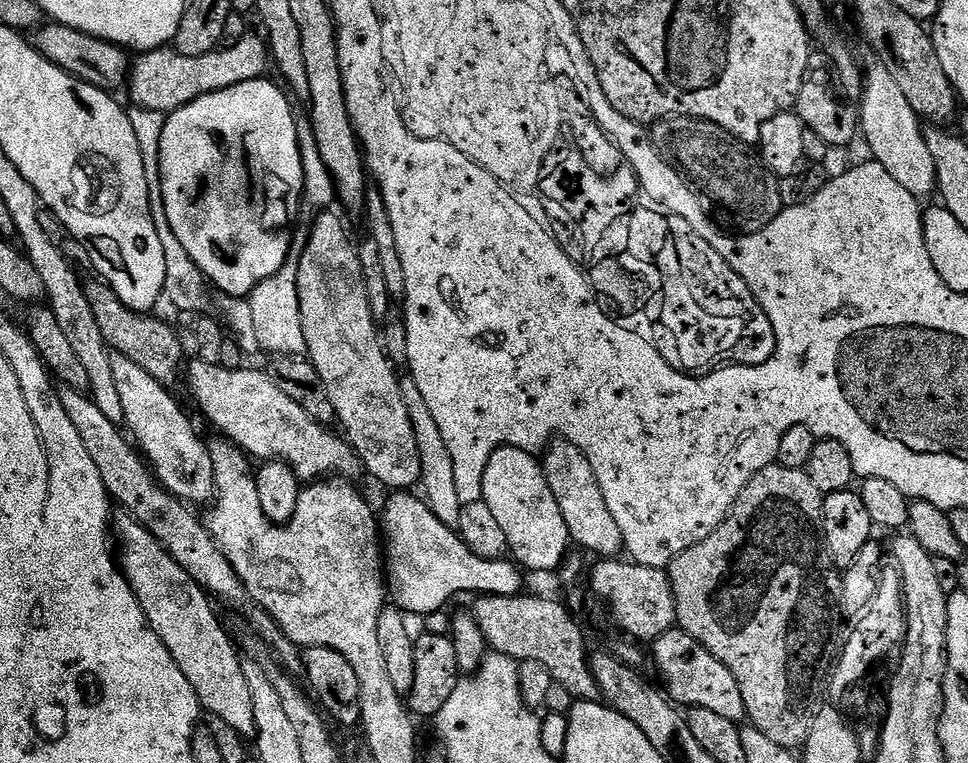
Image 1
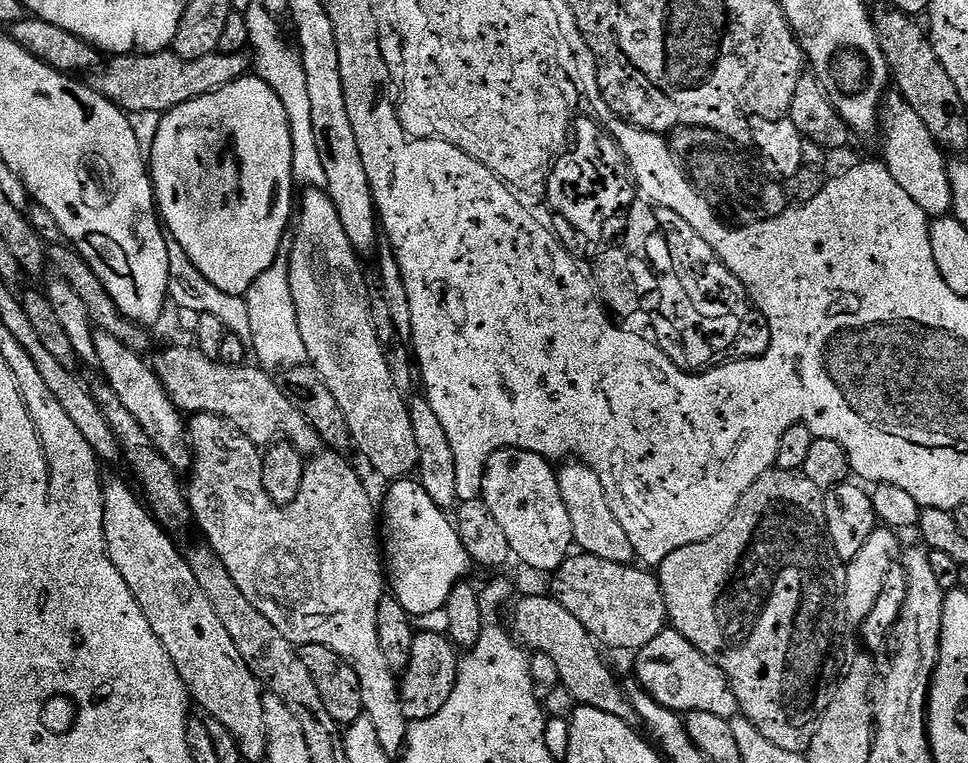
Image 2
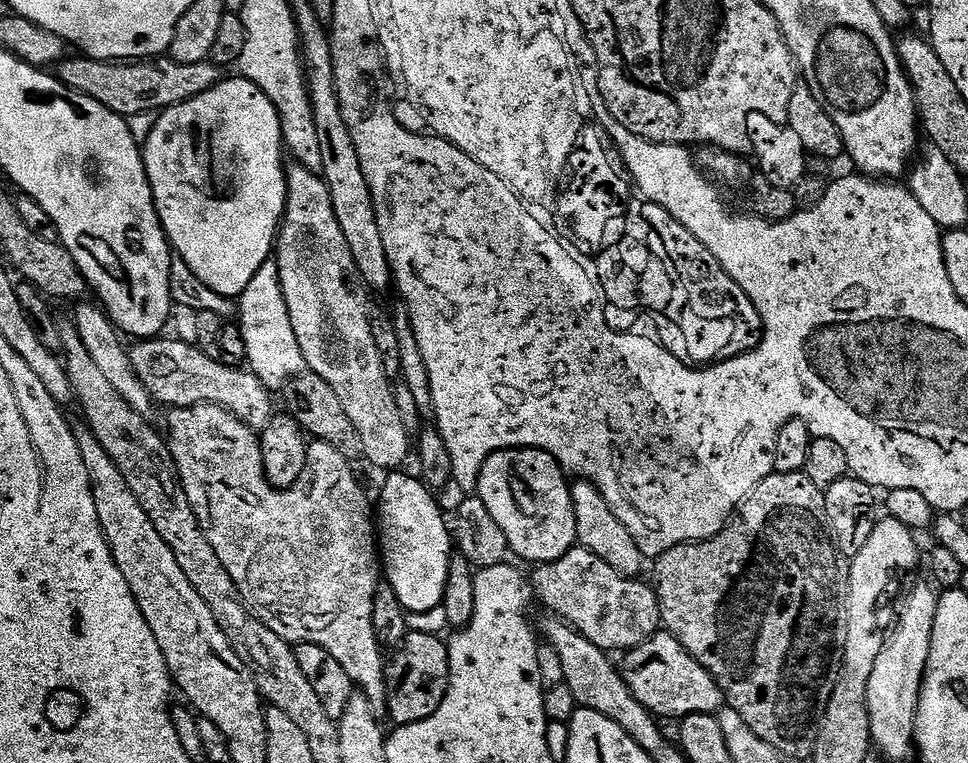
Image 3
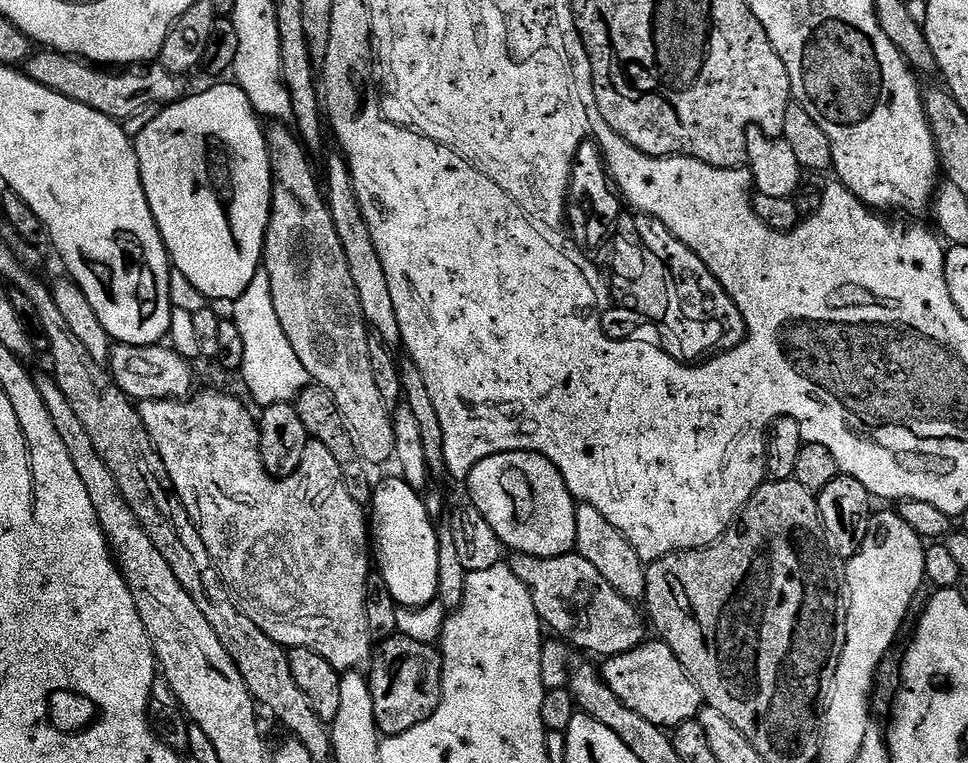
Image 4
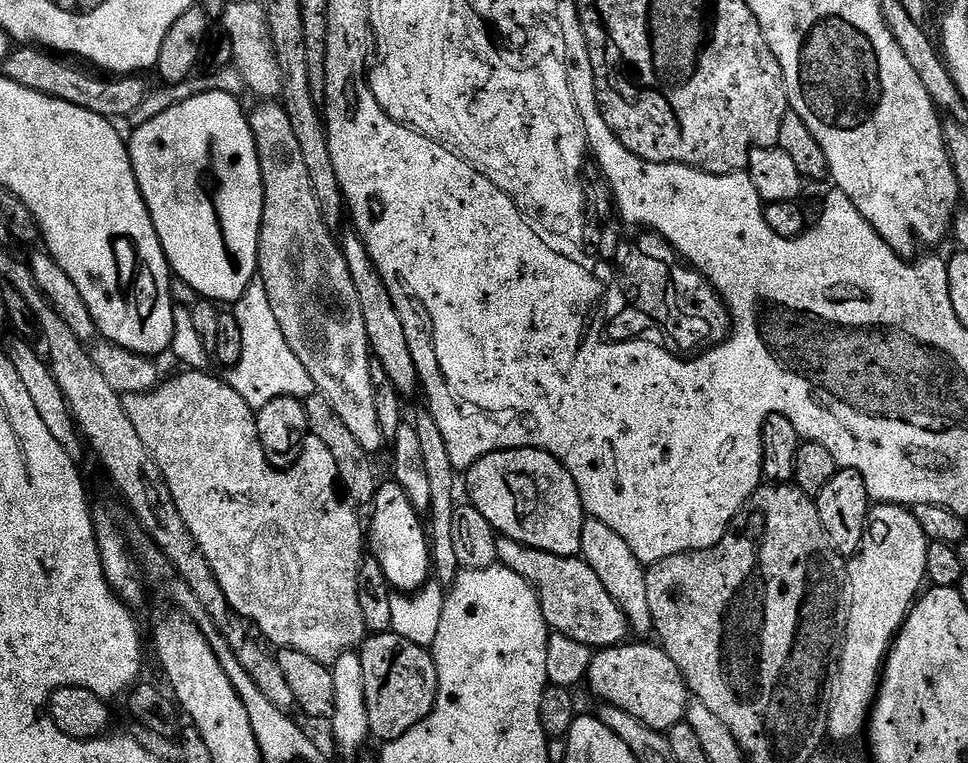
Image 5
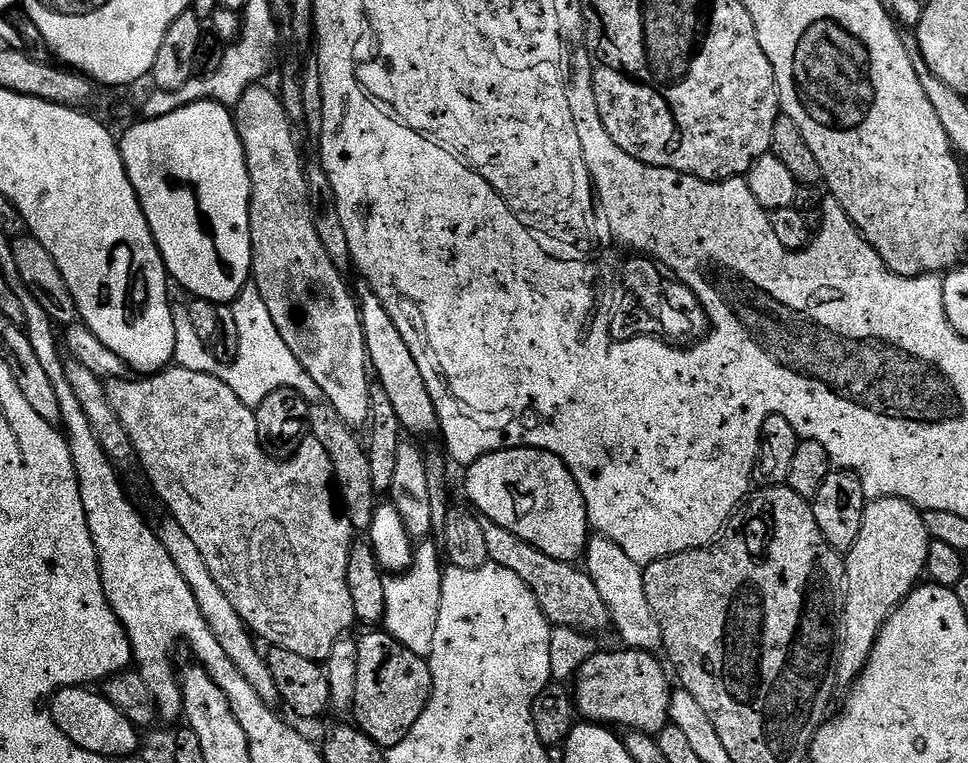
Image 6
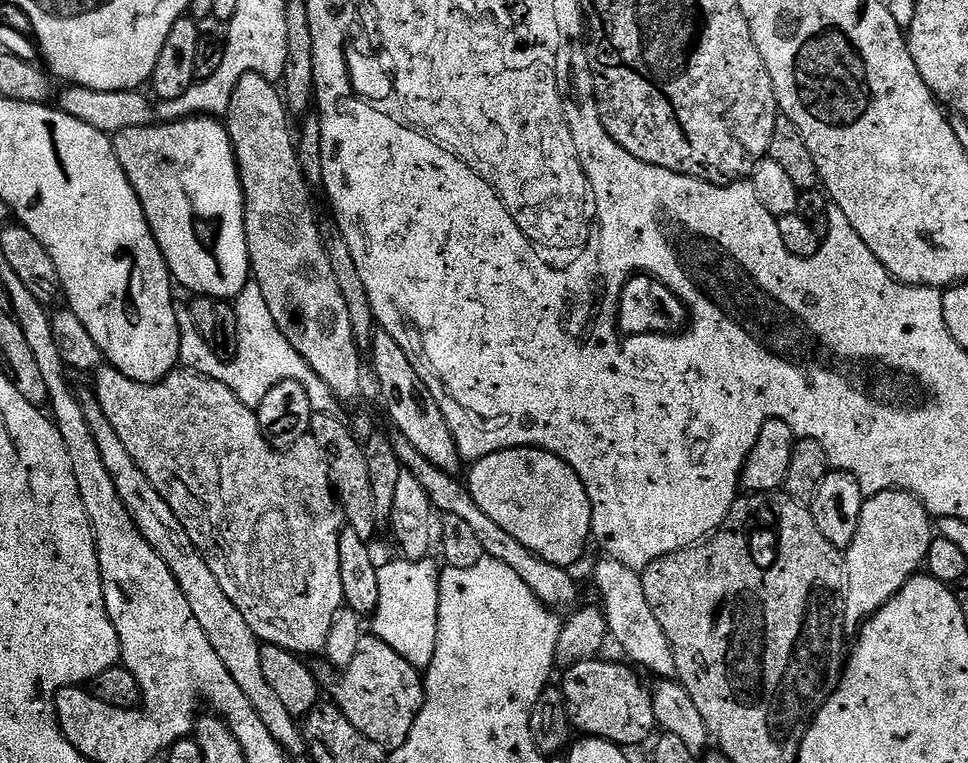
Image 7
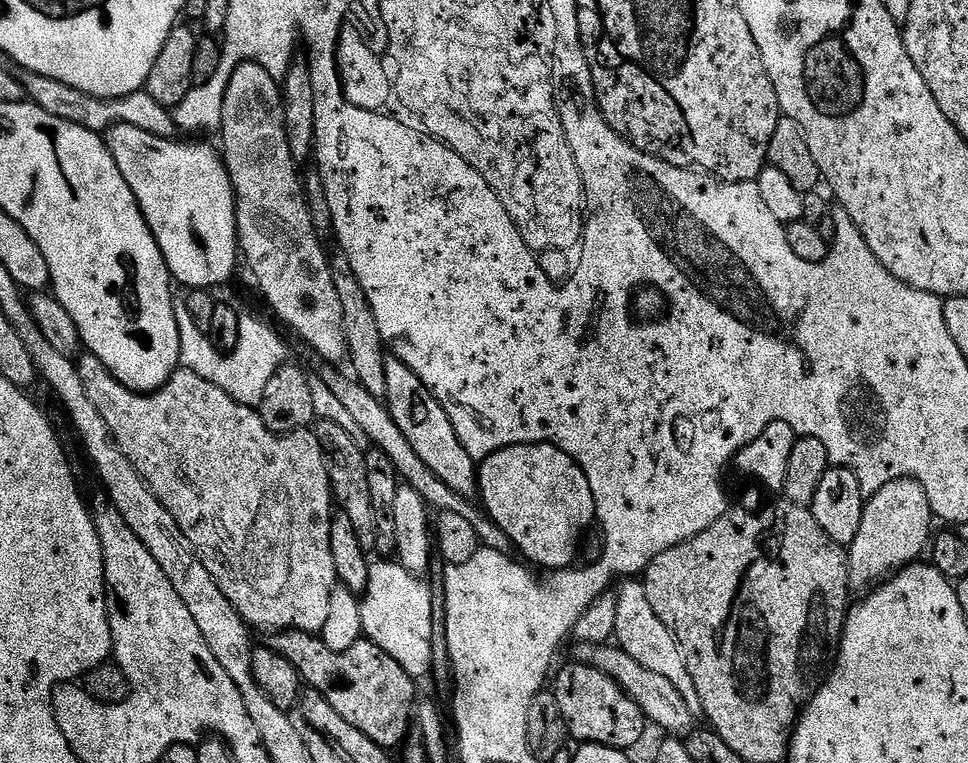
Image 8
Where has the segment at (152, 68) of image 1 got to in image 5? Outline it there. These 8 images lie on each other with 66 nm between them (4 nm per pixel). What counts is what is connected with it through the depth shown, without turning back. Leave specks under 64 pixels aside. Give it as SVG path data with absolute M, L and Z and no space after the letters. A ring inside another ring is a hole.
M20 46L2 61L2 74L18 86L26 86L38 94L46 94L58 98L62 102L70 102L74 106L82 106L82 110L90 110L99 116L109 118L126 118L146 102L150 91L136 74L124 74L119 78L105 78L103 75L91 76L80 68L75 68L67 59L57 58L36 46ZM40 51L40 52L39 52ZM48 55L48 56L47 56ZM53 56L53 57L52 57ZM60 59L60 60L55 60ZM65 60L65 61L64 61ZM108 79L108 80L103 80Z

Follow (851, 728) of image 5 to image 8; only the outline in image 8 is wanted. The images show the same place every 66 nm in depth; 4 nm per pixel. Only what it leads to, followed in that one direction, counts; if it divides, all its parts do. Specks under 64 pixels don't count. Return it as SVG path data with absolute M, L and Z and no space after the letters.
M898 478L894 482L886 482L886 486L882 486L882 490L865 503L862 526L858 526L854 542L846 548L851 591L867 593L883 584L888 577L896 575L900 569L917 563L929 547L934 532L932 524L934 517L930 498L926 498L926 490L918 481Z

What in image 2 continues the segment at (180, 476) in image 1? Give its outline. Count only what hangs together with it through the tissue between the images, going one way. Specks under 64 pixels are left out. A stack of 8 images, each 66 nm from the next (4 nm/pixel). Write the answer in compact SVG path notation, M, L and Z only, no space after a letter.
M97 330L94 334L94 347L98 349L98 371L104 375L103 383L118 394L118 402L130 410L146 432L146 438L159 450L177 473L187 473L190 468L190 448L186 443L186 420L180 409L175 408L172 399L166 394L153 369L144 365L144 358L127 348L110 334Z

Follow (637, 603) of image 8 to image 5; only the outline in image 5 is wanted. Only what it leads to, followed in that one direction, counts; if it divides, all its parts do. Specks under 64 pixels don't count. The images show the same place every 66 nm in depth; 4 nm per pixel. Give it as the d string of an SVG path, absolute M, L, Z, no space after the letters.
M585 519L582 526L582 546L580 547L580 556L598 574L598 579L602 581L602 586L606 586L606 594L618 602L622 614L626 614L628 627L637 637L648 638L653 635L652 615L650 614L650 601L646 594L646 578L648 577L645 565L634 558L634 550L626 546L622 534L614 534L606 522Z

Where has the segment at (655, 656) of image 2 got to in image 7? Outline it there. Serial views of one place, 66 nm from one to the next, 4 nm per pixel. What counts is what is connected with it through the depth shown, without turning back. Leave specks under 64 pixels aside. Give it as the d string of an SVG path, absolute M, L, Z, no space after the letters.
M604 659L583 660L563 669L562 691L571 727L577 733L584 732L580 734L585 737L608 740L621 746L651 741L652 731L658 728L651 691L647 687L644 689L643 682L627 663L615 664Z

